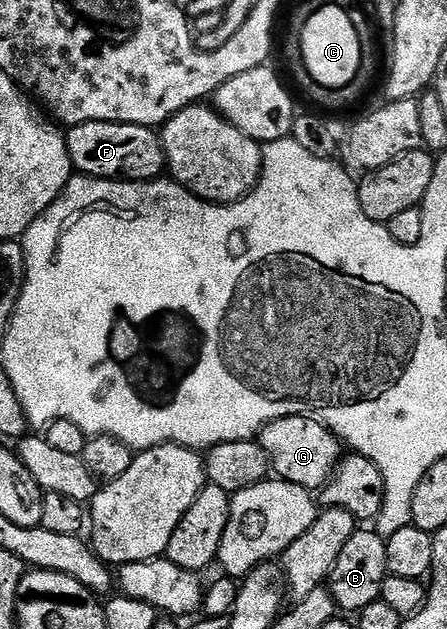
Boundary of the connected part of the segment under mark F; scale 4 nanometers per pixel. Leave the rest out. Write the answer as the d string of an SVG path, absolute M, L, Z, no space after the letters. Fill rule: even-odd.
M94 121L70 126L65 136L72 166L80 174L125 181L153 181L164 176L167 157L163 154L160 134L154 128Z

